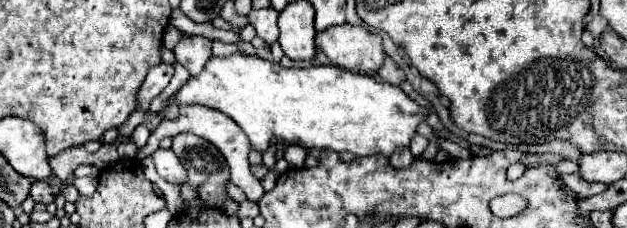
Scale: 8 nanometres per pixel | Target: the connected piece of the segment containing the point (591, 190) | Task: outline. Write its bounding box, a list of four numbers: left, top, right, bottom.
[562,175,608,197]

